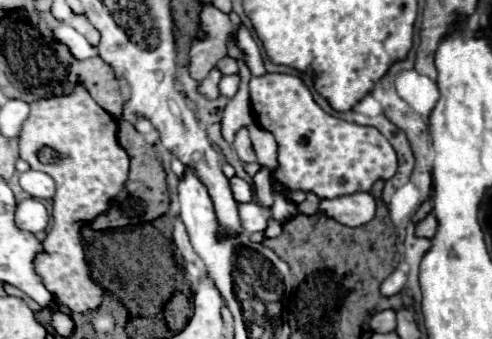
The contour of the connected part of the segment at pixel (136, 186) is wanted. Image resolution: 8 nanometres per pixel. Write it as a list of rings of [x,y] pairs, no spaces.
[[[120,120],[118,122],[118,142],[130,156],[130,176],[124,184],[122,192],[114,198],[112,206],[106,214],[100,214],[94,222],[94,230],[108,230],[108,228],[124,228],[124,226],[138,226],[152,222],[160,216],[164,216],[170,210],[170,198],[168,198],[168,184],[166,184],[166,172],[162,168],[162,162],[158,160],[154,146],[144,140],[144,136],[130,124]]]

